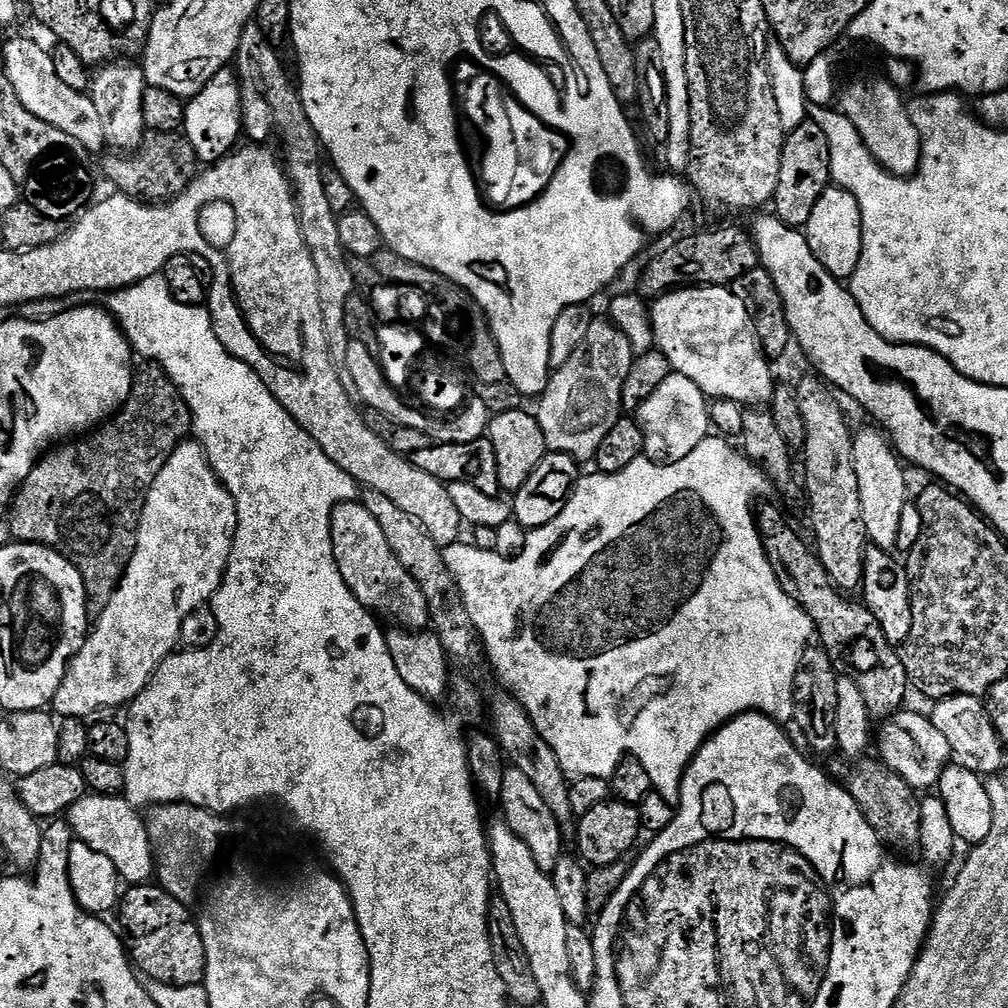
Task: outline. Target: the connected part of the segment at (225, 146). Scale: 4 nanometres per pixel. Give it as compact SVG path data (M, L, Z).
M231 67L223 68L204 89L191 97L184 106L182 135L194 146L194 154L201 165L211 166L223 160L237 147L236 139L242 136L244 115L240 109L240 81Z

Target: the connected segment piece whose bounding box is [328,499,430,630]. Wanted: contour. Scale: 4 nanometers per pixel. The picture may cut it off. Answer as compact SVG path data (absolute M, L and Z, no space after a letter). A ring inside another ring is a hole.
M359 499L344 500L341 504L340 501L333 503L328 518L328 534L332 538L338 570L342 574L346 586L354 594L354 598L358 598L358 602L362 602L364 608L377 617L385 616L386 619L392 620L388 622L402 628L424 630L429 627L430 617L426 594L422 594L418 582L414 582L414 578L406 570L406 566L402 566L402 562L398 562L398 558L394 558L394 550L390 550L390 544L382 535L382 526L378 526L374 514L370 514L370 510L366 510L364 503Z

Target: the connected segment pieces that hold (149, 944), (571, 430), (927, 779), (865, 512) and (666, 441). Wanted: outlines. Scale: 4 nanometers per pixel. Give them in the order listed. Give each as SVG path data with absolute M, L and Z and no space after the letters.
M152 882L137 884L127 891L119 901L118 913L120 912L120 920L124 923L122 932L133 965L145 977L148 975L149 981L157 984L203 984L206 954L197 917L187 908L189 905Z
M593 319L586 339L582 346L578 346L578 350L574 350L570 362L553 371L548 381L548 389L539 397L540 409L535 409L534 412L536 421L542 426L548 452L570 454L578 462L591 461L598 446L602 446L602 438L606 438L606 434L610 434L614 427L614 422L622 418L622 386L626 386L626 374L630 374L634 359L630 338L626 338L626 334L622 334L622 330L618 330L611 319L603 319Z
M901 710L889 716L878 728L878 744L880 740L879 759L890 770L894 770L913 790L920 788L935 789L939 785L945 768L953 759L950 742L934 726L927 715L920 712Z
M871 427L864 428L861 432L857 431L852 437L854 474L858 474L858 494L862 498L862 518L866 522L868 539L875 547L892 550L898 542L898 524L901 521L902 508L910 502L908 480L904 477L905 465L895 447L890 443L889 437L879 427Z
M671 375L642 402L638 423L644 439L644 456L658 464L676 464L710 434L710 400L685 376Z

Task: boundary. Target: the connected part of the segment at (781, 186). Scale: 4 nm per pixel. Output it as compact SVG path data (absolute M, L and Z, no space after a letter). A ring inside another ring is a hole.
M808 118L785 135L782 166L778 170L778 186L774 197L774 205L776 204L774 214L786 226L807 229L810 214L814 214L814 206L818 203L818 198L822 198L822 194L831 184L830 142L826 142L826 134L822 134L822 126L818 126Z

